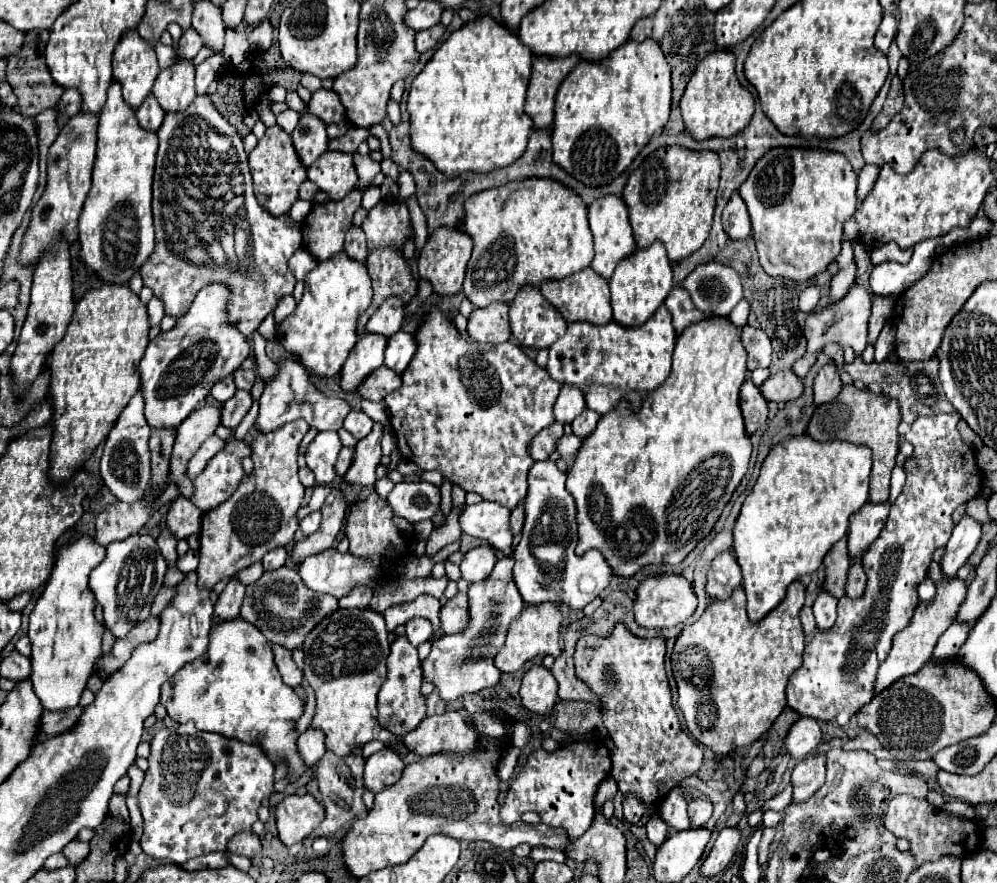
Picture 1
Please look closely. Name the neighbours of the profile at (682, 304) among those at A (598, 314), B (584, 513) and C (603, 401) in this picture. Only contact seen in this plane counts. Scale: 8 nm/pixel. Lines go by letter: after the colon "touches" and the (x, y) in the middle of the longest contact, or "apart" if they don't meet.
A: apart
B: touches (693, 324)
C: touches (671, 318)

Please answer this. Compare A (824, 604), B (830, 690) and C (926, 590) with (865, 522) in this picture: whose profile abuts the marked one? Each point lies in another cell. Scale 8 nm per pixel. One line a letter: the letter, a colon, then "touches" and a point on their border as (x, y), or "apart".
A: apart
B: touches (878, 534)
C: apart

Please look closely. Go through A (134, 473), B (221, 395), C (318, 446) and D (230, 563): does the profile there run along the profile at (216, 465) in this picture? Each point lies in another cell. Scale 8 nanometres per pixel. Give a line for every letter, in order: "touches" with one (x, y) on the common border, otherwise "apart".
A: apart
B: apart
C: apart
D: touches (226, 498)

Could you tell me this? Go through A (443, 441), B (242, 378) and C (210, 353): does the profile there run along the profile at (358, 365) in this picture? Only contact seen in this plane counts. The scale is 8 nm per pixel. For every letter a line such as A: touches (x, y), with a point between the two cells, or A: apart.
A: apart
B: apart
C: apart

